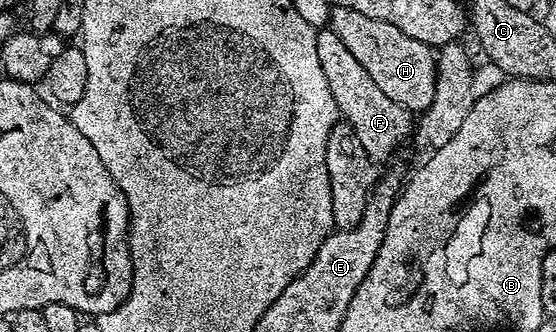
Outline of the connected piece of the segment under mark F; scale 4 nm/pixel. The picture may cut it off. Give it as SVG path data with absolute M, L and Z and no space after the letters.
M332 30L318 32L316 58L320 58L320 70L324 70L324 78L328 78L333 107L340 113L341 119L352 126L356 138L360 138L360 143L372 159L376 162L388 159L409 138L410 132L412 136L411 113L404 106L392 102L392 98L388 98L388 94L384 94L384 90L372 82L368 70L364 70L364 66L352 58L348 46L344 46L344 42L340 42Z

